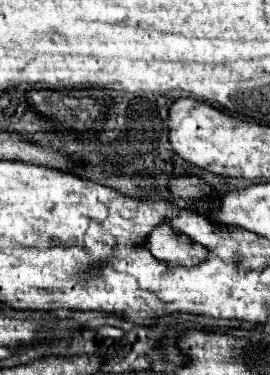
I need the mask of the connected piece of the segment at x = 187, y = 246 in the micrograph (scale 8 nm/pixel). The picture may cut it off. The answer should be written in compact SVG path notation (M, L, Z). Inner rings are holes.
M162 221L160 225L156 225L152 233L146 235L144 245L152 253L152 257L164 261L170 271L178 267L196 267L210 255L210 249L194 243L186 233L174 229L170 221Z

